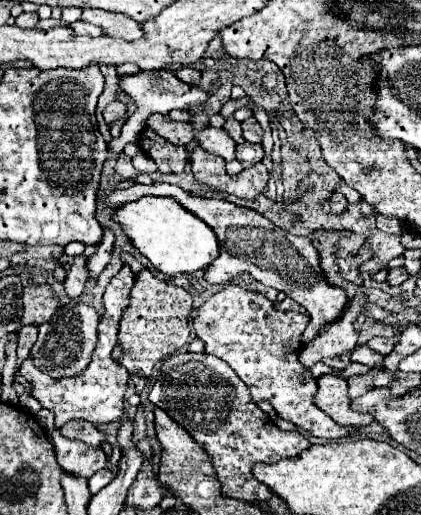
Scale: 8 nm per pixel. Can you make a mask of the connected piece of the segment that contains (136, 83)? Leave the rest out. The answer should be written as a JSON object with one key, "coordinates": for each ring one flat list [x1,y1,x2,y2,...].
{"coordinates":[[160,69,160,71,140,71,140,73,136,73,136,75,124,75,124,77,120,77,120,91,126,93,126,95,136,103,136,111,134,111,132,117,124,123,122,135,116,137,116,139,112,139,112,143,110,143,110,145,112,145,112,151,114,151,116,155,122,153,122,149,124,149,126,143,136,141,138,133,144,129,144,125,146,125,146,121,148,121,148,117,150,117,152,113,162,113,162,115,166,115,166,113,170,113,172,109,194,109,196,105,206,103,206,99,210,97,204,89,192,87,192,85,188,85,188,83,182,83,182,81,180,81,172,71,168,71,168,69]]}

